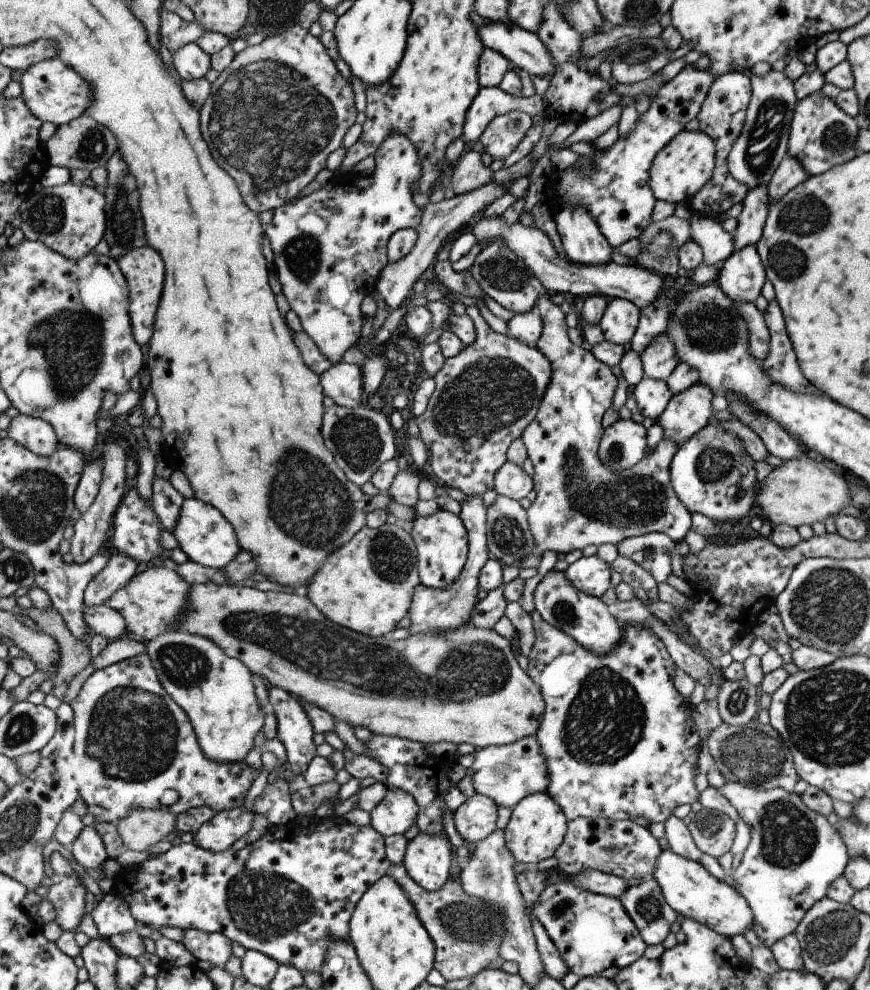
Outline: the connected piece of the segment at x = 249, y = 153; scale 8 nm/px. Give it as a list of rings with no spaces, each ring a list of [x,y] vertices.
[[[301,24],[293,26],[291,30],[283,31],[272,37],[267,37],[258,45],[245,47],[240,53],[236,54],[235,60],[220,72],[220,75],[212,83],[213,92],[205,102],[205,108],[201,110],[201,132],[205,134],[205,140],[209,142],[209,148],[213,150],[213,158],[217,158],[217,162],[221,162],[221,166],[225,166],[225,170],[229,170],[229,174],[233,174],[233,178],[237,178],[237,182],[241,182],[241,194],[245,196],[245,202],[249,202],[249,208],[257,214],[263,212],[274,212],[295,200],[295,196],[317,178],[317,174],[321,170],[327,168],[327,158],[343,146],[343,138],[347,134],[347,130],[357,122],[357,104],[355,104],[355,92],[351,88],[349,81],[345,80],[335,64],[335,60],[328,52],[328,47],[321,42],[320,37],[315,37],[308,29],[303,28]]]

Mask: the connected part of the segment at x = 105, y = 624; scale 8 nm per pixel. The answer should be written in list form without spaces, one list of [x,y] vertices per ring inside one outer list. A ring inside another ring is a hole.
[[[85,605],[84,619],[90,630],[110,641],[129,635],[125,617],[109,605]]]

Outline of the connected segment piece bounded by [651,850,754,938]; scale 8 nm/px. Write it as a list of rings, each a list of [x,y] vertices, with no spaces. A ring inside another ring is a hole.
[[[671,850],[661,851],[651,876],[659,885],[665,902],[681,917],[697,921],[728,938],[735,934],[742,935],[754,925],[747,901],[727,881],[718,881],[695,861],[676,855]]]

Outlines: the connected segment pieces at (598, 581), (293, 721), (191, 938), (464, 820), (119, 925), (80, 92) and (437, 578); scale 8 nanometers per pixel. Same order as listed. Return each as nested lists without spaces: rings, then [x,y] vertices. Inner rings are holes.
[[[596,555],[580,557],[575,562],[568,564],[564,570],[566,579],[578,591],[592,597],[603,596],[603,592],[610,587],[609,574],[611,566]]]
[[[278,686],[270,687],[270,704],[278,722],[277,736],[286,746],[288,762],[294,774],[302,774],[317,756],[313,742],[316,730],[310,714],[297,697]]]
[[[189,929],[184,932],[182,943],[196,960],[207,960],[217,967],[233,958],[233,941],[221,933]]]
[[[477,793],[468,797],[453,812],[456,835],[467,842],[478,842],[489,838],[497,828],[498,804],[488,796]]]
[[[106,893],[103,899],[91,912],[101,938],[111,939],[113,935],[131,932],[137,926],[137,920],[131,912],[130,906],[111,893]]]
[[[61,58],[38,62],[23,72],[20,82],[21,96],[28,102],[33,114],[43,122],[51,122],[58,127],[77,120],[93,104],[93,86],[81,78],[81,74],[71,70],[71,66],[67,66]]]
[[[439,509],[430,516],[416,516],[410,533],[417,545],[422,585],[434,589],[450,587],[468,564],[470,544],[464,519],[460,515]]]

